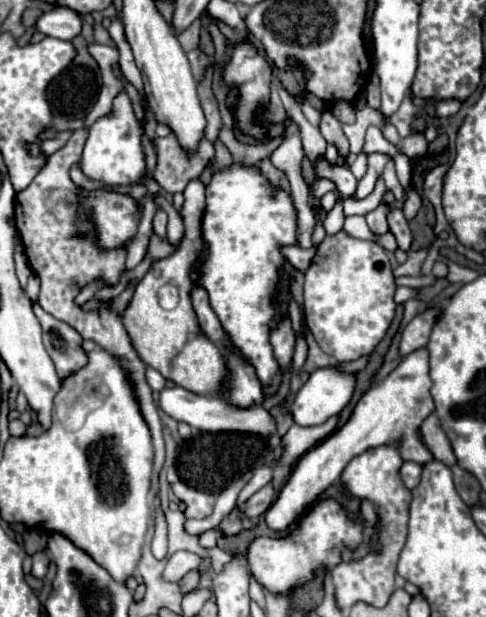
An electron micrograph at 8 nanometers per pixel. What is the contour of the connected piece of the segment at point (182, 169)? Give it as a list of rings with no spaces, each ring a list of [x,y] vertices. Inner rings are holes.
[[[169,134],[167,138],[155,138],[155,152],[157,152],[157,166],[153,174],[145,174],[141,182],[147,178],[155,178],[161,188],[171,188],[171,194],[183,192],[185,184],[193,180],[193,176],[201,176],[203,168],[213,160],[213,144],[203,138],[195,152],[187,152],[177,142],[177,136]]]

